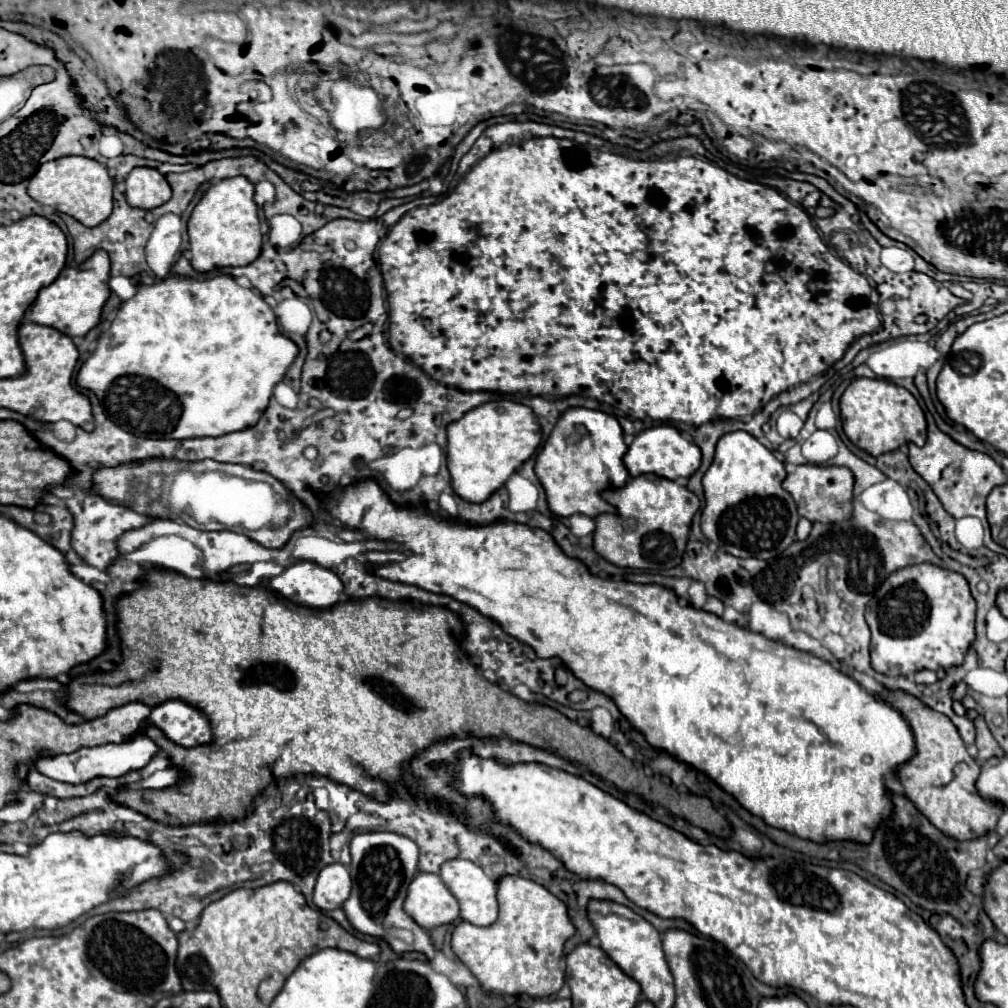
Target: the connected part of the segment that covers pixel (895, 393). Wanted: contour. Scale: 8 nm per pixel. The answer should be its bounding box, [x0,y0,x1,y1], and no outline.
[840,378,926,456]

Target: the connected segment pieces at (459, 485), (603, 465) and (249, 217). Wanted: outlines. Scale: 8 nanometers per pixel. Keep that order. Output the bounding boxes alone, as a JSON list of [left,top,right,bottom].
[[446,400,540,502],[534,408,628,518],[188,176,262,272]]

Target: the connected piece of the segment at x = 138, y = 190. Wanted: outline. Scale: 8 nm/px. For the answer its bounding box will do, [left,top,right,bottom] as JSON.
[126,166,172,210]

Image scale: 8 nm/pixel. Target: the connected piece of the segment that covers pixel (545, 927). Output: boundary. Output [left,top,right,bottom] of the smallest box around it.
[452,876,576,998]

